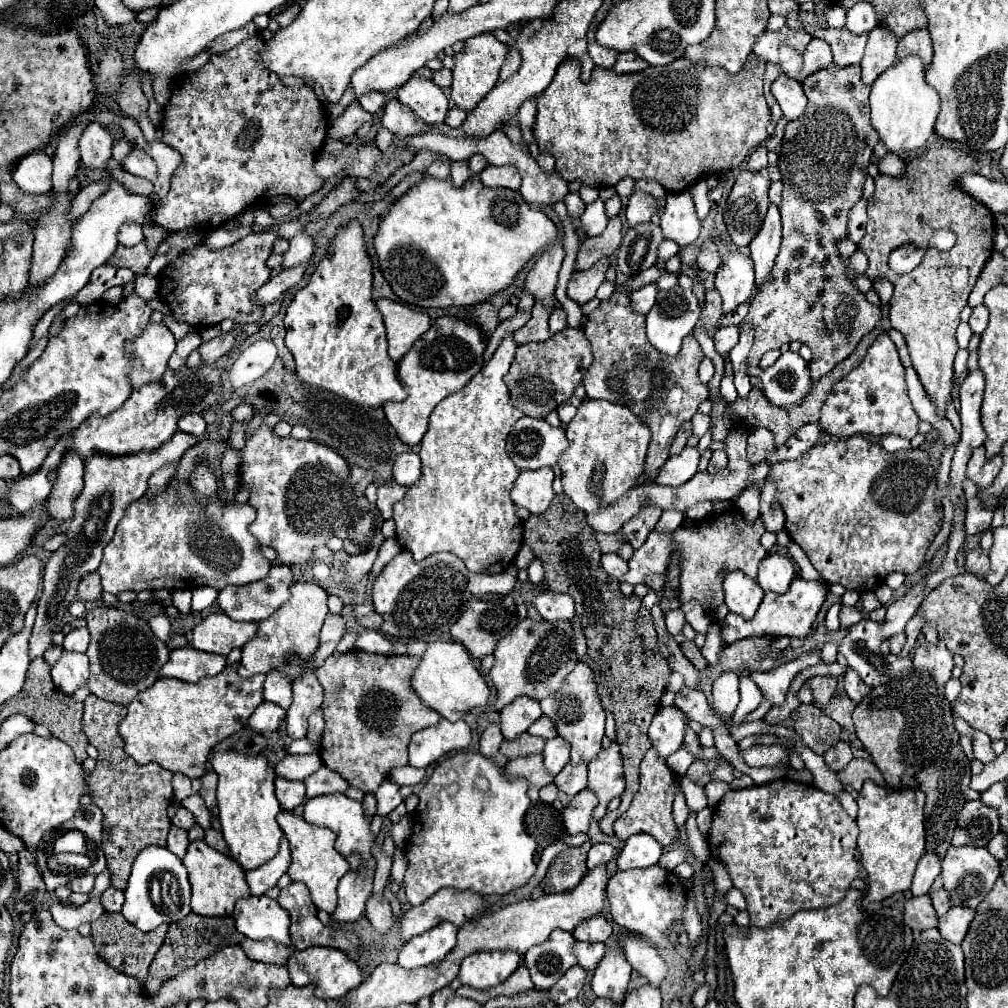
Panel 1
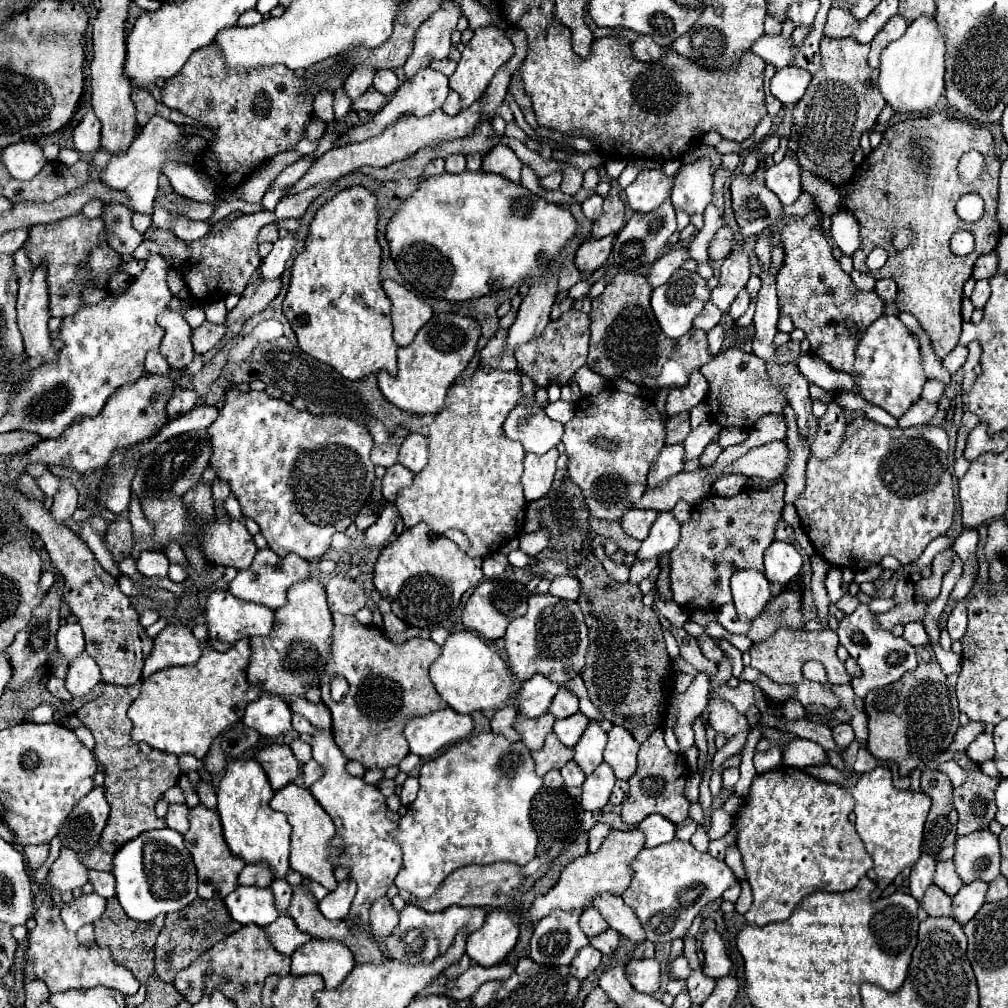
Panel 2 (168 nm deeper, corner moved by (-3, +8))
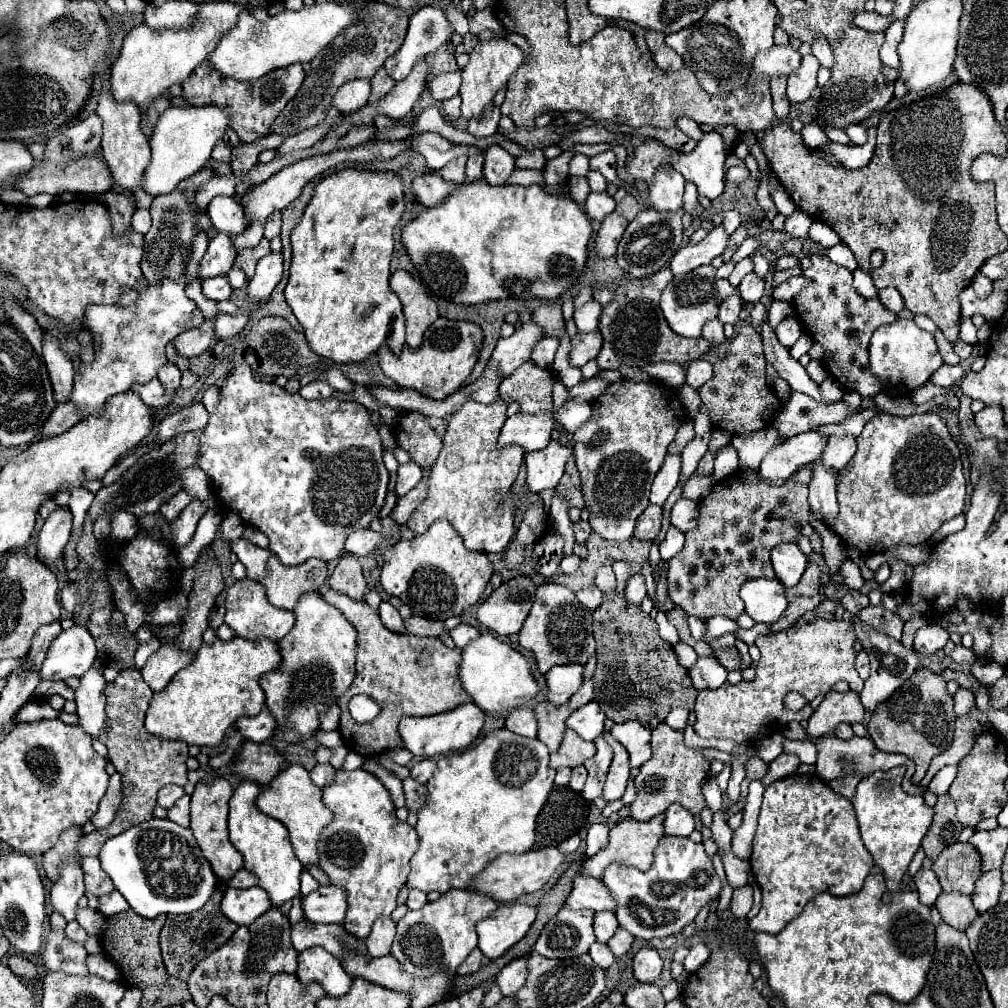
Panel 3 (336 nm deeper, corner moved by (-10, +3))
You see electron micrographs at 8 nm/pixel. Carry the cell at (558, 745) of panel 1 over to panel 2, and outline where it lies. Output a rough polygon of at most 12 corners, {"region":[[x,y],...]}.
{"region":[[582,713],[556,721],[554,733],[562,745],[574,747],[588,717]]}

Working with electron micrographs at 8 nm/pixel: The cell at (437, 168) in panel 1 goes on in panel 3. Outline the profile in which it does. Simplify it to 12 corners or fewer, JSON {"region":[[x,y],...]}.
{"region":[[437,132],[407,138],[409,148],[423,154],[431,170],[447,162],[479,154],[477,146],[453,144]]}

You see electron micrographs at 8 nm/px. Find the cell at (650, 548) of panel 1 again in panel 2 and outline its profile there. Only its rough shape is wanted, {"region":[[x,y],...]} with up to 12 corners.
{"region":[[658,559],[636,561],[630,567],[630,583],[640,583],[658,567]]}

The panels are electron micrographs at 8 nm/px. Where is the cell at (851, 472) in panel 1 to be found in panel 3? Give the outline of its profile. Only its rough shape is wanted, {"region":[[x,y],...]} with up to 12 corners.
{"region":[[877,412],[833,532],[863,554],[923,544],[965,506],[939,414]]}

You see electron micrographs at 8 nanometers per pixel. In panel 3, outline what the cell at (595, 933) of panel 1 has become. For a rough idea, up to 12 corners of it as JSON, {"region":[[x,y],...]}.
{"region":[[597,912],[593,928],[599,942],[609,942],[615,934],[615,914]]}

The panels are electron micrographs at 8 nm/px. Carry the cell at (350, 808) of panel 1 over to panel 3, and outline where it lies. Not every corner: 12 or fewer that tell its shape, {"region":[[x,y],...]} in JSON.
{"region":[[361,768],[323,788],[319,866],[363,940],[397,908],[415,828]]}

